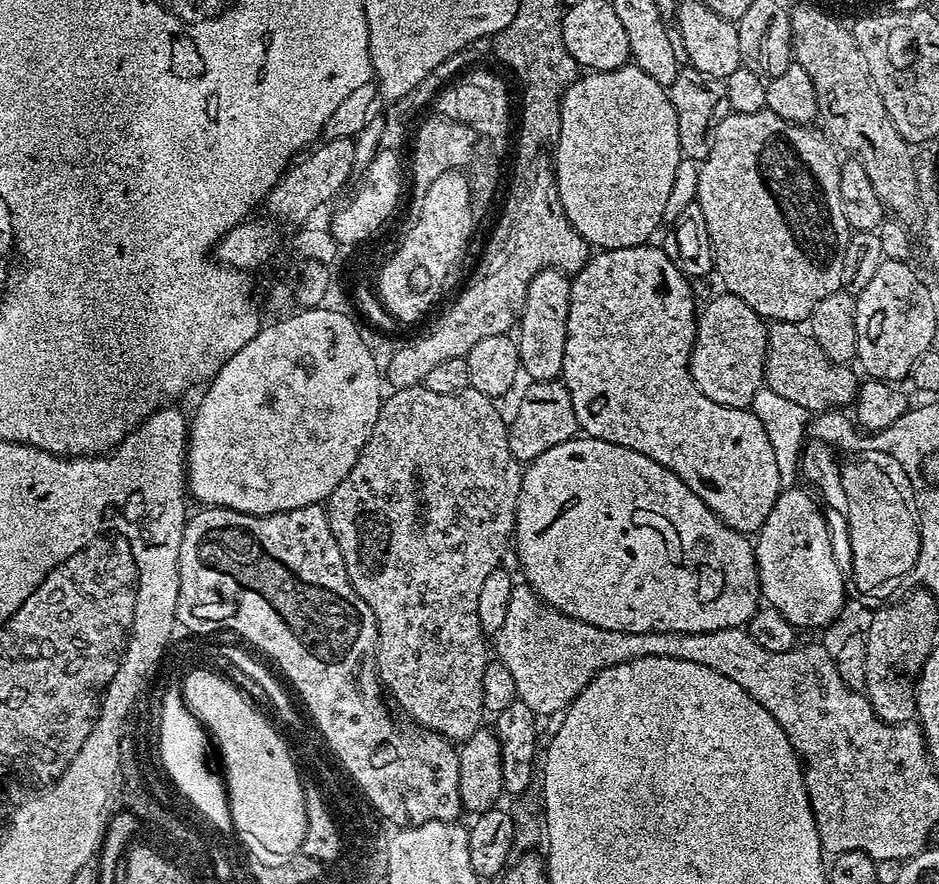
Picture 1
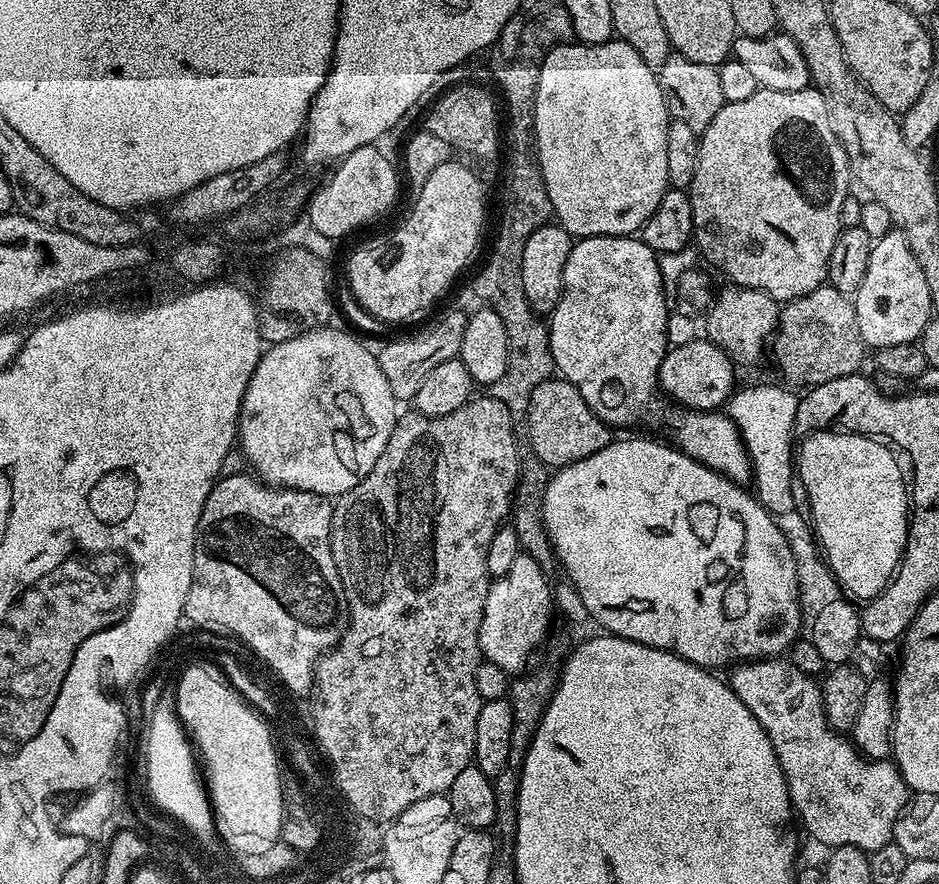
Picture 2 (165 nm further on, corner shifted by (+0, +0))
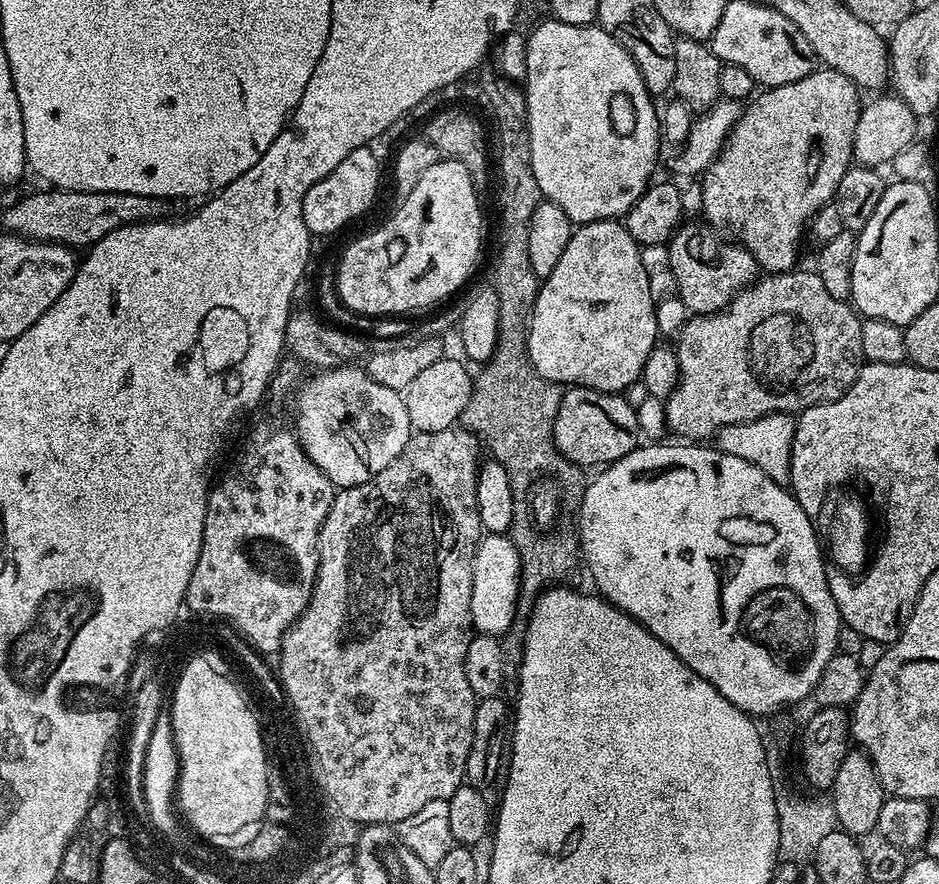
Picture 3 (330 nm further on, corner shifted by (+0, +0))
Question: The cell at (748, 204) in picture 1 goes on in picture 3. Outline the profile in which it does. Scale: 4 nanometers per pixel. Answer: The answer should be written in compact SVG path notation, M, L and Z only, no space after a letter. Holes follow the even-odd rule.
M823 66L817 67L816 71L811 72L806 78L798 78L798 82L790 82L786 86L761 91L741 111L740 120L732 128L728 141L724 144L724 149L720 151L718 158L711 164L707 172L703 173L702 181L704 180L704 185L700 188L700 204L704 207L705 218L708 219L707 227L721 237L741 244L756 259L757 265L765 273L793 271L797 267L796 259L800 256L800 239L806 236L806 229L811 225L817 212L833 203L838 190L838 182L842 182L842 174L846 174L846 170L853 163L854 130L858 126L858 118L862 107L860 96L862 96L861 89L856 87L853 80L846 78L846 74L838 74L838 70Z

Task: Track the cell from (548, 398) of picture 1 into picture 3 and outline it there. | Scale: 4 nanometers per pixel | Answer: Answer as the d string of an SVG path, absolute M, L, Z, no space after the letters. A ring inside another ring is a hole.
M569 387L558 406L558 418L554 418L556 449L570 463L585 470L613 464L615 460L630 454L641 443L642 433L633 401L623 400L624 398L615 392Z

